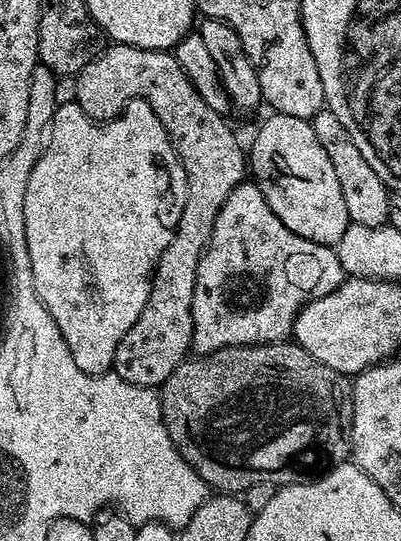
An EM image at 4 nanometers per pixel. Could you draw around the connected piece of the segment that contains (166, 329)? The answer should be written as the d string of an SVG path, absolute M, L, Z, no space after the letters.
M109 44L86 67L75 74L78 83L76 104L94 121L109 121L123 111L128 101L150 103L154 115L162 119L174 151L186 171L188 198L180 216L170 247L160 253L156 271L152 275L150 299L142 307L142 315L134 327L122 335L118 351L114 351L112 369L126 383L159 387L189 356L192 349L192 304L194 279L198 263L214 231L222 203L246 177L246 149L240 146L234 130L228 126L228 117L214 111L194 91L194 83L182 71L178 59L162 49L143 49L133 45Z

